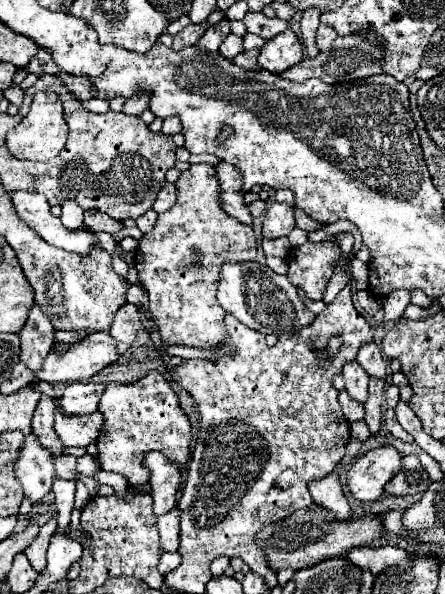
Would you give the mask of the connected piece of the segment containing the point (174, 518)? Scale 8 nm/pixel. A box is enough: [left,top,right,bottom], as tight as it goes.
[158,508,180,552]

